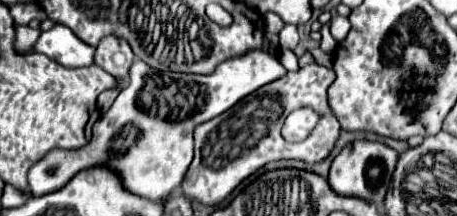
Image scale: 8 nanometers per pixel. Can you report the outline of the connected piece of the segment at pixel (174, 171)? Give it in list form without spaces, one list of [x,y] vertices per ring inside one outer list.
[[[268,36],[264,42],[268,44],[266,50],[252,50],[250,54],[230,58],[208,76],[160,72],[136,60],[130,68],[128,86],[122,88],[118,100],[94,124],[92,142],[76,150],[52,150],[38,160],[28,172],[30,192],[42,196],[60,190],[76,172],[106,164],[122,174],[122,182],[130,192],[150,200],[168,198],[182,184],[192,162],[194,128],[286,74],[286,68],[272,56],[274,48],[278,48],[278,36]]]

